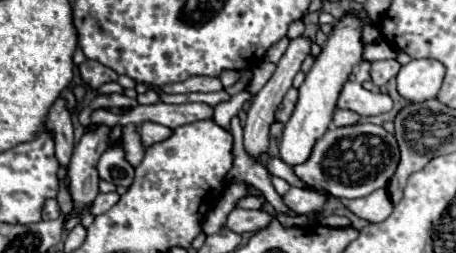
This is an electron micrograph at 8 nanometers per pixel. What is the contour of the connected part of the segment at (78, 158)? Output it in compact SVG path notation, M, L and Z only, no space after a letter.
M99 125L97 131L85 133L81 143L75 147L71 163L69 163L69 191L73 197L73 211L65 217L65 229L73 229L81 221L81 211L97 197L99 177L97 177L97 161L101 153L107 149L109 127Z

